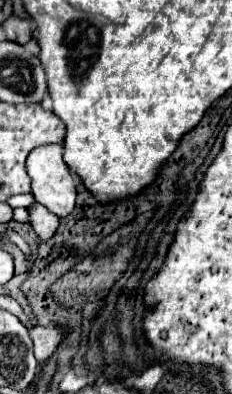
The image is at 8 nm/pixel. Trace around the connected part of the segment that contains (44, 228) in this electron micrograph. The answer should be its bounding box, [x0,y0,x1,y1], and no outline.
[28,203,58,239]

